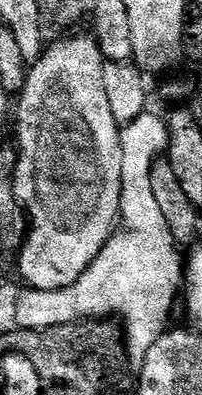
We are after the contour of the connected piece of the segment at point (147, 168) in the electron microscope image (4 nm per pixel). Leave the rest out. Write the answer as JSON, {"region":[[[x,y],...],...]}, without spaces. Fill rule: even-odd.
{"region":[[[144,113],[124,124],[121,144],[123,189],[120,222],[129,231],[114,231],[99,257],[91,261],[79,281],[54,291],[22,290],[17,299],[16,326],[23,330],[43,331],[85,319],[116,317],[123,324],[128,362],[139,365],[147,353],[151,353],[151,345],[170,330],[169,318],[173,315],[185,271],[181,268],[178,243],[155,201],[153,166],[157,158],[160,155],[162,158],[169,150],[169,134],[162,116]]]}

